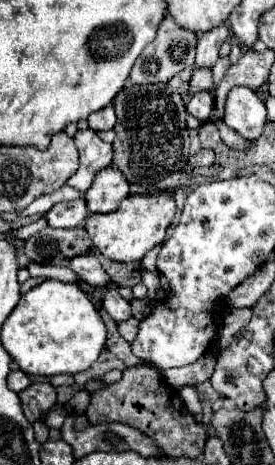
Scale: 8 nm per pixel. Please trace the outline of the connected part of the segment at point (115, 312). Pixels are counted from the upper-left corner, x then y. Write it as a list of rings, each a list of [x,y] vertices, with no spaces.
[[[115,288],[107,290],[103,296],[103,308],[109,312],[109,316],[115,322],[123,322],[127,318],[131,318],[131,306],[127,300],[123,300]]]

